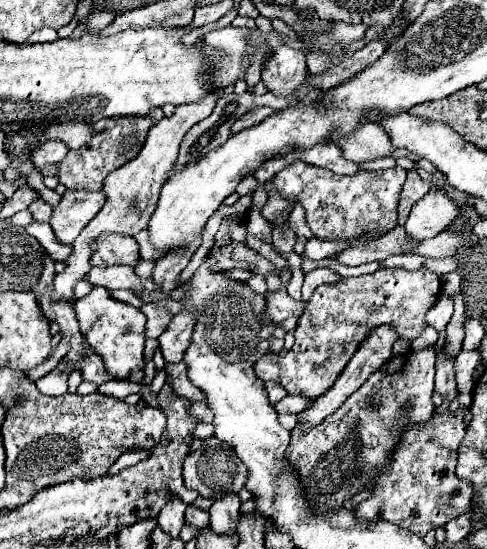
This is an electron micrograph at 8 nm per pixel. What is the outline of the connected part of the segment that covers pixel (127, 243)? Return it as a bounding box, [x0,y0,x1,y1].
[90,233,140,267]

